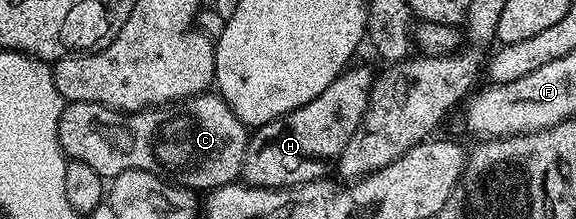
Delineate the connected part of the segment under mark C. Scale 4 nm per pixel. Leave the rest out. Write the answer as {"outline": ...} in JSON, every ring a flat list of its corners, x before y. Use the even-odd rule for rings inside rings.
{"outline":[[214,91,197,93,194,97,173,101,171,105,156,105,137,113,109,109,107,105,91,101,72,101,64,107,58,124,58,142,67,158,88,163,88,167,94,168,104,179,116,178,126,171,152,172,193,191,209,191,237,182,242,177,247,140,248,126]]}

